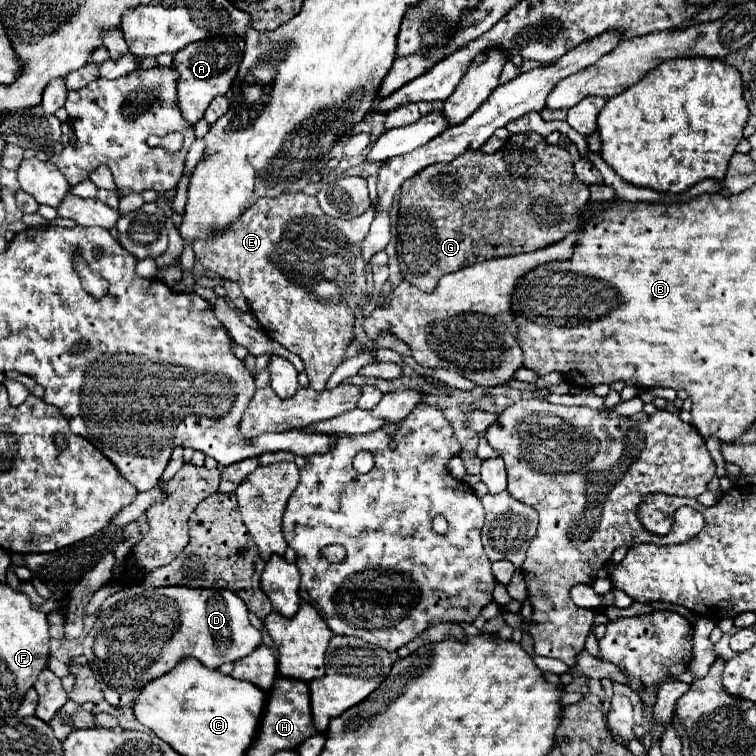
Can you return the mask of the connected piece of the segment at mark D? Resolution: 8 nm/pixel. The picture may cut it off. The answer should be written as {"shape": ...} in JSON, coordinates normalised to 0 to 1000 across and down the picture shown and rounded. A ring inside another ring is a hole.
{"shape":[[[210,776],[134,808],[110,858],[139,927],[171,935],[192,903],[224,890],[242,869],[258,869],[276,885],[321,872],[345,853],[345,837],[329,824],[324,798],[298,779]]]}

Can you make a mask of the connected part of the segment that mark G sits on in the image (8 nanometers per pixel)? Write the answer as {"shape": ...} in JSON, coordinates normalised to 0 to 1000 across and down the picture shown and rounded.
{"shape":[[[684,179],[652,205],[631,197],[615,200],[594,216],[567,218],[530,247],[525,337],[533,369],[557,385],[573,385],[578,372],[591,361],[644,343],[700,335],[731,324],[766,298],[776,269],[779,247],[761,234],[753,200],[724,192],[718,181],[697,187],[697,179]]]}

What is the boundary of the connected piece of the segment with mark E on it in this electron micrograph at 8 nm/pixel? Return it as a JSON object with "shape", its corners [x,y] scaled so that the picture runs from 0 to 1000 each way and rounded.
{"shape":[[[374,255],[361,263],[343,263],[303,300],[298,311],[290,311],[276,321],[261,319],[255,332],[271,356],[295,369],[319,374],[316,380],[329,398],[332,414],[345,427],[345,435],[380,464],[396,470],[409,499],[409,512],[427,517],[438,493],[454,480],[459,459],[470,443],[470,422],[485,396],[485,348],[480,345],[478,327],[493,290],[493,271],[483,284],[454,292],[430,284],[414,258]]]}

